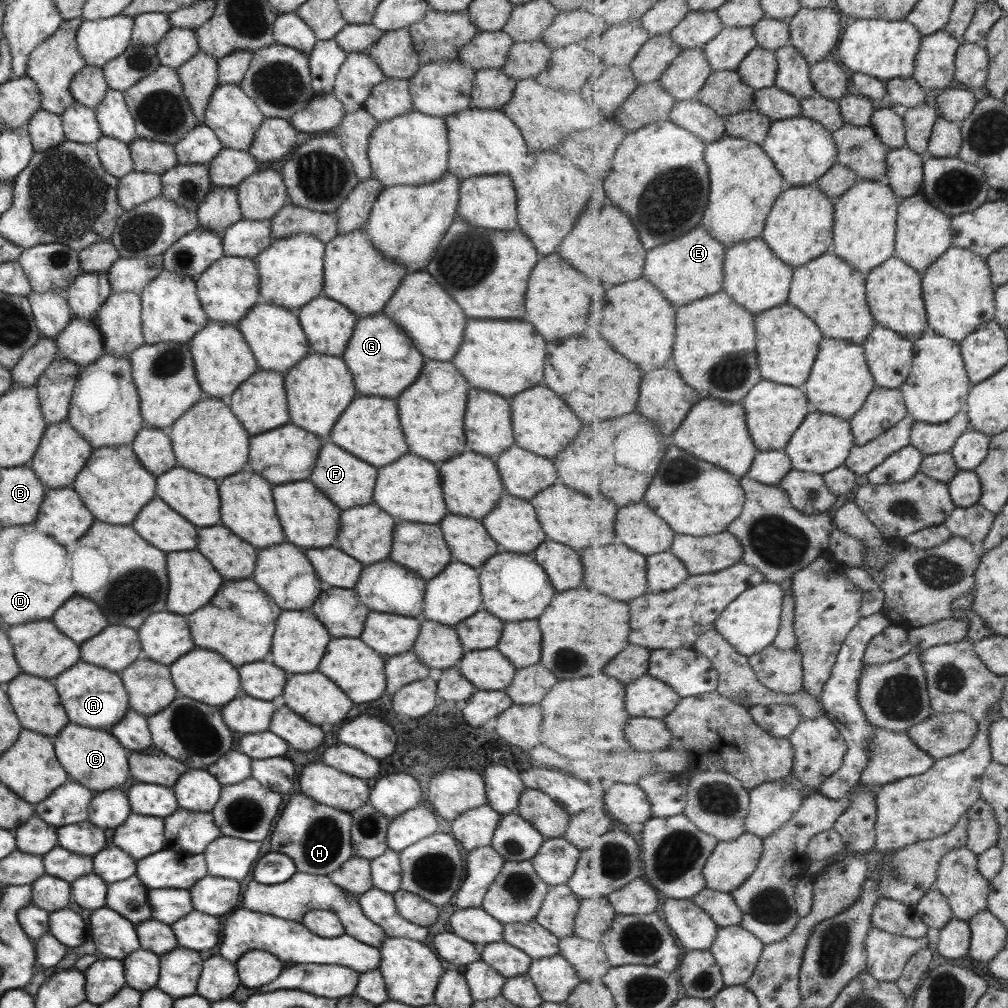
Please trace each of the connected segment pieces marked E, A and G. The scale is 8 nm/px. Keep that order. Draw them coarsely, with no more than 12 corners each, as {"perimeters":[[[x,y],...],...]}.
{"perimeters":[[[699,226],[653,248],[645,278],[678,307],[724,290],[726,250]],[[77,661],[51,680],[72,723],[110,730],[128,708],[117,673]],[[383,314],[340,358],[357,394],[397,398],[425,361]]]}

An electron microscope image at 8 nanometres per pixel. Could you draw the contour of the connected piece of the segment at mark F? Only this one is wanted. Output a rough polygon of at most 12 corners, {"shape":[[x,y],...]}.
{"shape":[[323,440],[308,480],[338,509],[371,502],[375,468]]}

